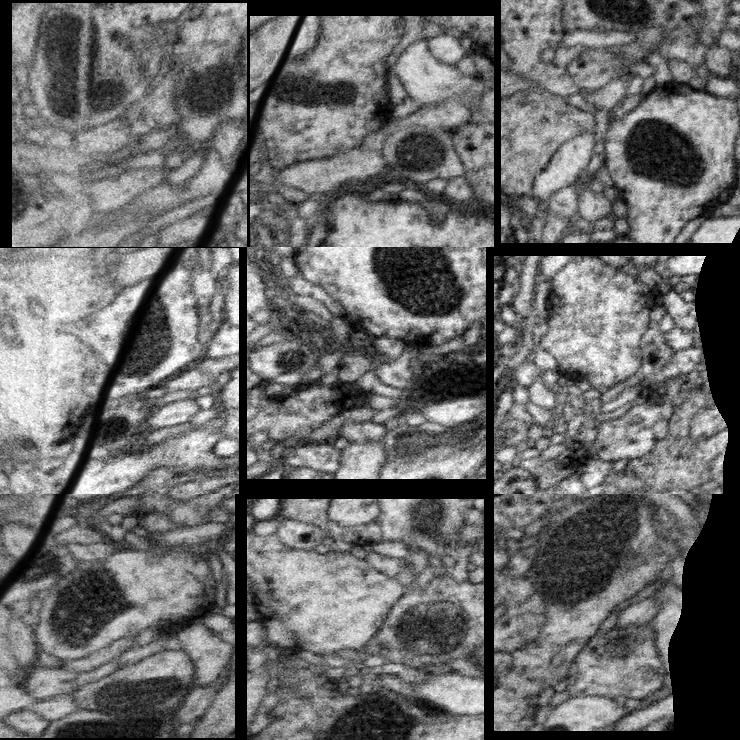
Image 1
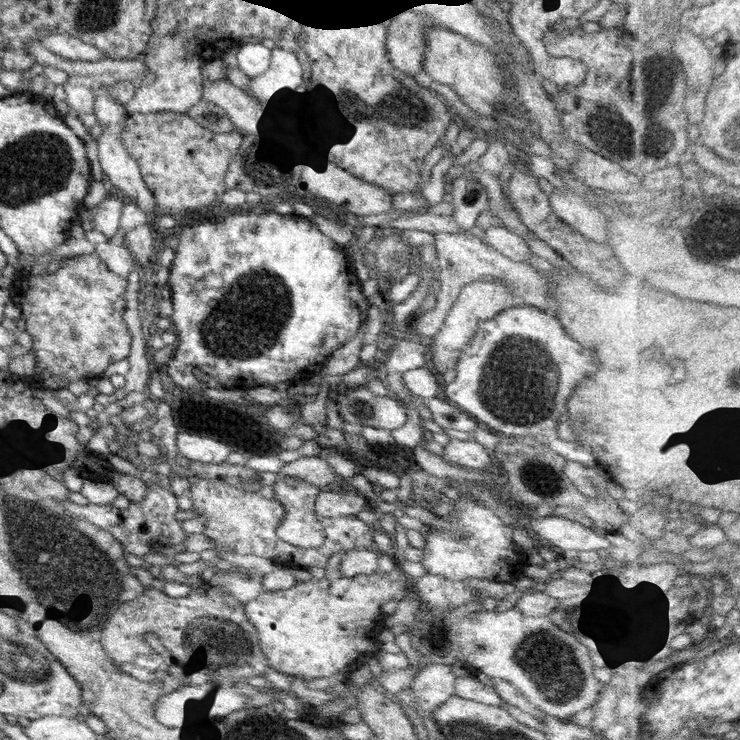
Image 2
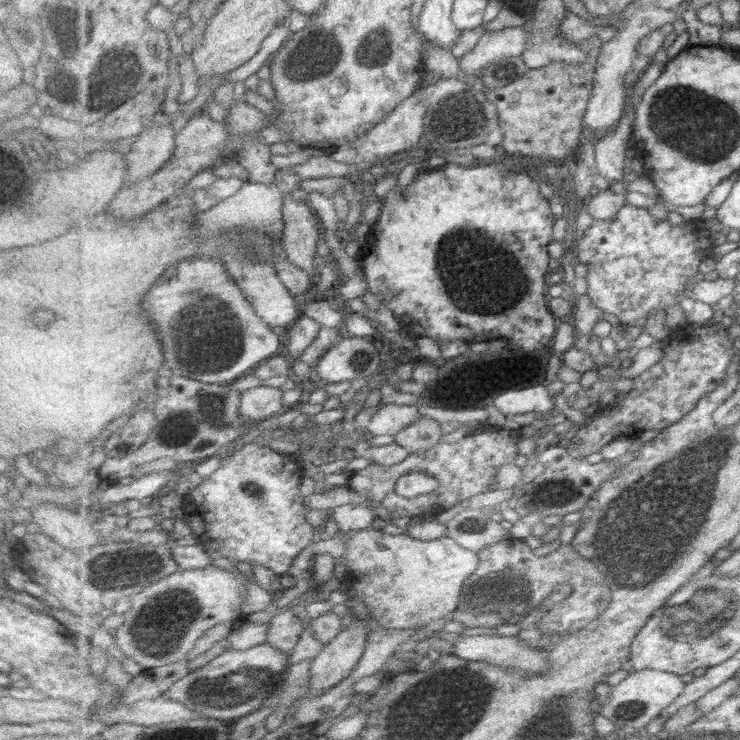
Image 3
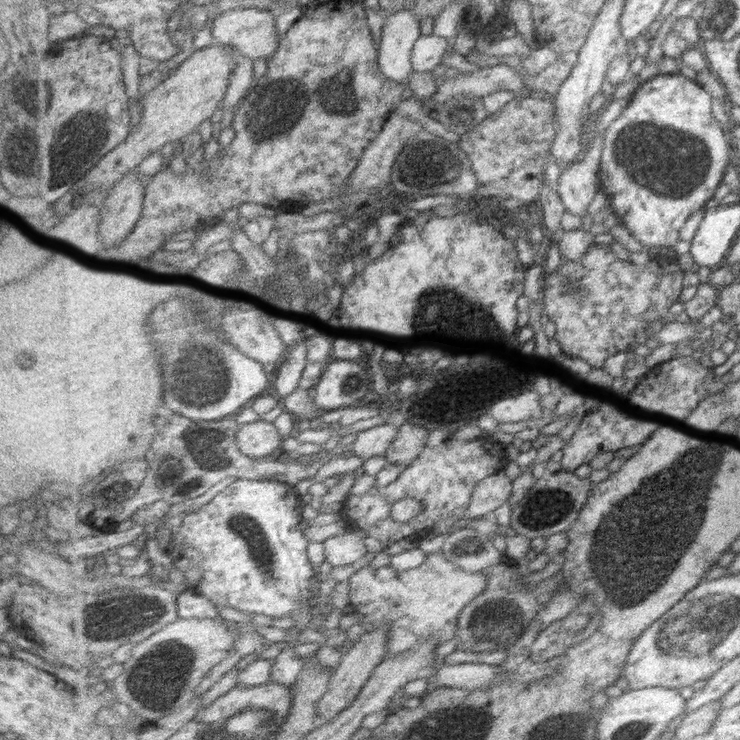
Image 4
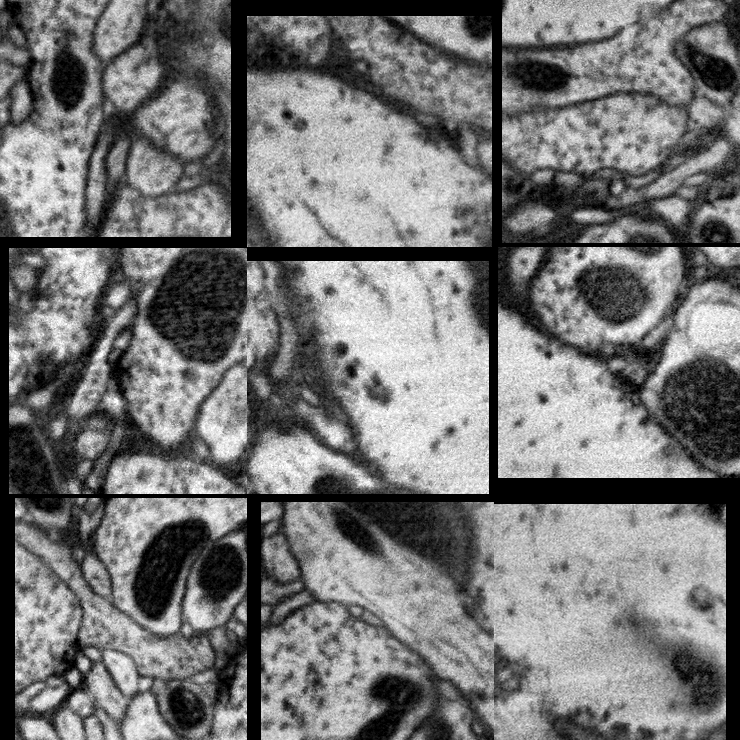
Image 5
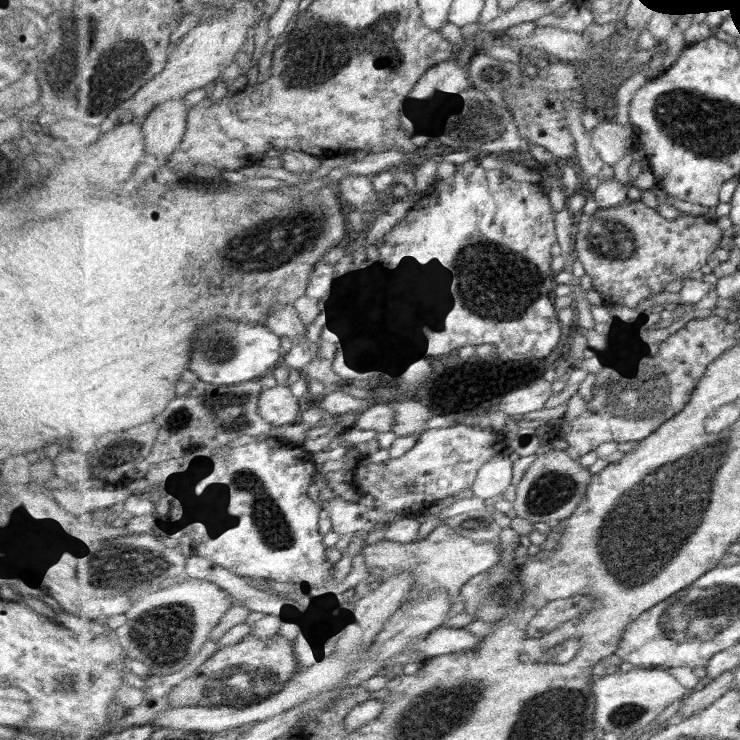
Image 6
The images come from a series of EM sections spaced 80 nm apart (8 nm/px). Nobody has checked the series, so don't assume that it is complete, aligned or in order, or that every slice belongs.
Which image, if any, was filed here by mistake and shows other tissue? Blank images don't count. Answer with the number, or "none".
5

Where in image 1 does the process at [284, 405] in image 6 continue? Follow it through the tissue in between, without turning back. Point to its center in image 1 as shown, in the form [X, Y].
[182, 411]

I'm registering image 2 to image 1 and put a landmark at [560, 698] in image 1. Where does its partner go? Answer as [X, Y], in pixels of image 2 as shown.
[80, 719]

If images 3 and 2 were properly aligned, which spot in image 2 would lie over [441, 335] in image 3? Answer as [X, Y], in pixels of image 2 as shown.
[277, 384]

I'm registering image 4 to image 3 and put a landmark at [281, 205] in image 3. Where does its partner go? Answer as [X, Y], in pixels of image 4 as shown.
[249, 267]

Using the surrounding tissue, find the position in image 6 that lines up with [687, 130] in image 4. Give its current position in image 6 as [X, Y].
[724, 98]

